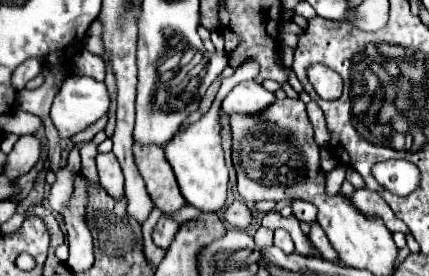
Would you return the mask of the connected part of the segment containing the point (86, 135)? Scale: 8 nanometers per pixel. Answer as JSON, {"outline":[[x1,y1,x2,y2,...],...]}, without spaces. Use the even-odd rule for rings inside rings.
{"outline":[[103,115,97,123,89,125,89,127,87,127,87,129,83,129,81,133,73,135,73,137,71,137,71,141,73,141,73,143,79,143,79,141,91,141,91,139,97,135,97,131,101,131,101,129,105,127,105,123,107,123,107,115]]}

